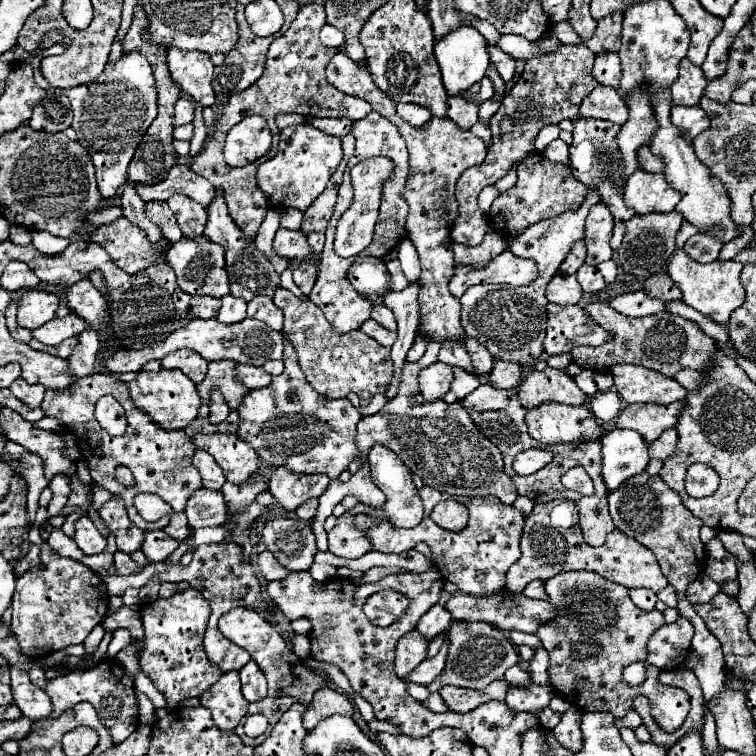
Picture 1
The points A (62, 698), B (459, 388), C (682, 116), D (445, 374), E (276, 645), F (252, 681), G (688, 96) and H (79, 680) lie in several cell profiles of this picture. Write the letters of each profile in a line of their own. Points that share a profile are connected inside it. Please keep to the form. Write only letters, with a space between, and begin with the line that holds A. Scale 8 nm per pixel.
A H
B
C
D
E
F
G

